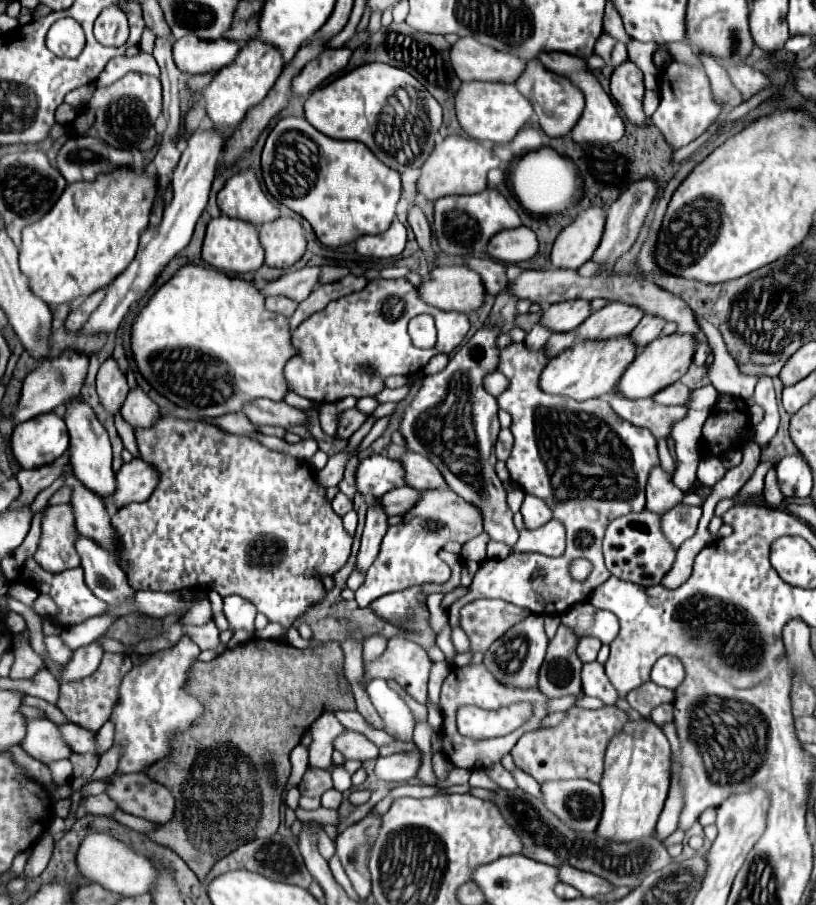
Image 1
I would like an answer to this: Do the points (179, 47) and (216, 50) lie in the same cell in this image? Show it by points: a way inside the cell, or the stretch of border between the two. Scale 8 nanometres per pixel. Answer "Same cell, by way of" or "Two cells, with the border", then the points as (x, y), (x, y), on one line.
Same cell, by way of (197, 51)

